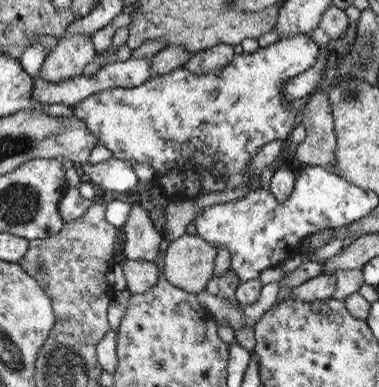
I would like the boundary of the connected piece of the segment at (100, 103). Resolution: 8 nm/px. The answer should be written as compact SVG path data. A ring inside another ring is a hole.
M299 34L299 36L289 36L289 38L281 38L281 40L275 42L275 44L269 44L269 46L265 46L265 48L259 48L259 50L255 50L253 54L245 54L245 52L243 52L243 54L235 54L235 58L233 58L225 68L221 68L221 70L217 70L217 72L193 74L191 70L187 70L187 68L181 66L181 68L177 68L177 70L171 70L171 72L161 74L161 76L157 76L157 78L151 78L151 80L143 82L141 86L101 90L101 92L91 94L91 96L87 96L85 100L81 100L81 102L73 108L73 114L75 114L75 118L83 120L85 126L91 130L91 134L93 134L93 138L95 138L95 144L107 148L107 150L113 154L115 160L125 160L125 162L135 160L137 164L147 164L147 166L151 166L151 168L155 170L155 176L153 176L153 180L151 180L153 192L155 192L155 194L161 194L167 202L187 202L187 200L199 198L199 196L203 196L203 194L205 194L205 196L207 196L207 194L223 194L223 192L229 192L229 190L249 190L249 192L251 192L251 190L259 188L259 184L261 184L261 172L255 170L255 166L251 164L251 160L255 160L255 156L261 152L263 144L267 144L267 142L271 142L271 140L279 140L279 138L285 140L287 134L295 128L297 110L291 108L291 102L293 102L295 98L289 98L287 92L283 90L283 88L285 88L285 82L287 82L289 78L293 78L293 76L305 72L309 66L313 66L317 54L319 54L319 46L317 46L311 38L307 38L307 36L303 36L303 34Z

